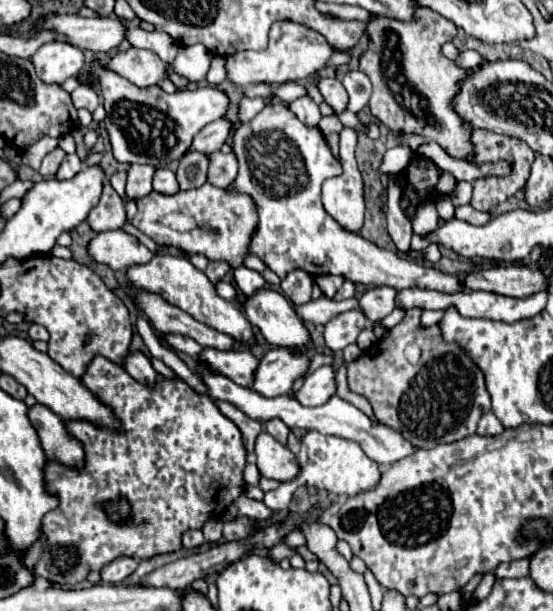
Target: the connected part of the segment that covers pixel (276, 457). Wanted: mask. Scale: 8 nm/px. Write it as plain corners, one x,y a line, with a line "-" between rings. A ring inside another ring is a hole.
261,432
255,442
255,456
257,456
257,468
261,476
273,478
279,482
287,482
297,476
299,462
295,454
279,444
273,436
267,432

